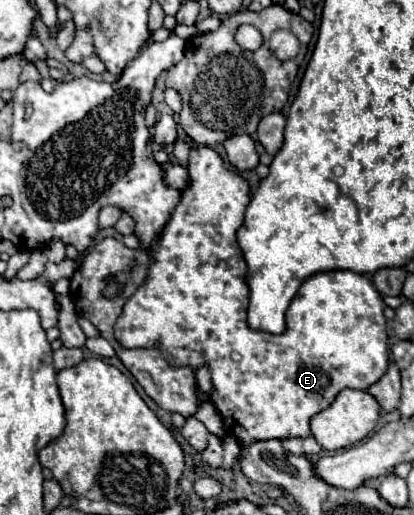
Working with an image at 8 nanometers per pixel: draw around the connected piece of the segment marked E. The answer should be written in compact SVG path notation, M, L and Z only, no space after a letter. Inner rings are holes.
M194 146L190 150L190 162L188 162L188 170L190 170L190 186L182 192L180 204L176 206L170 222L166 224L164 232L160 234L160 238L156 240L156 244L152 246L152 266L150 266L150 274L148 280L142 288L138 288L138 292L126 302L122 318L118 318L116 326L114 326L114 334L116 340L122 340L124 348L150 348L150 346L162 346L168 362L172 362L172 366L186 366L190 364L194 370L196 366L200 366L200 362L208 362L210 370L212 370L212 382L214 382L214 394L212 394L212 404L214 408L222 414L222 418L226 420L226 428L230 432L232 428L232 436L236 440L242 442L254 442L254 440L268 440L268 438L290 438L290 436L308 436L310 434L310 418L314 414L318 414L320 410L324 410L332 398L344 390L344 388L358 388L358 390L366 390L368 386L372 386L374 382L378 382L386 368L388 368L388 320L384 316L384 302L378 294L378 290L372 286L372 282L368 278L364 278L362 274L350 272L350 270L332 270L332 272L320 272L314 274L312 278L308 278L302 288L298 290L296 298L292 300L288 312L286 312L286 332L284 334L266 334L266 332L258 332L252 330L246 324L246 308L248 308L248 284L246 284L246 262L230 262L228 258L238 254L240 248L236 244L236 230L240 228L240 222L244 218L246 206L250 202L250 190L248 190L248 182L238 174L238 172L230 172L220 154L214 152L212 148L206 146Z

